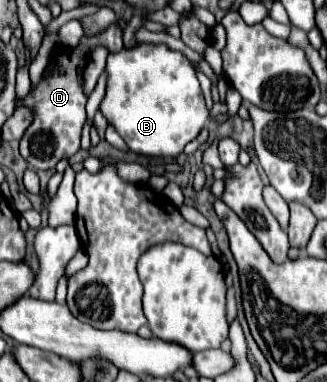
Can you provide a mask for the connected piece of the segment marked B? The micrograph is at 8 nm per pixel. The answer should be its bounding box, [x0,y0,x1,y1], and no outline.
[100,44,210,156]

